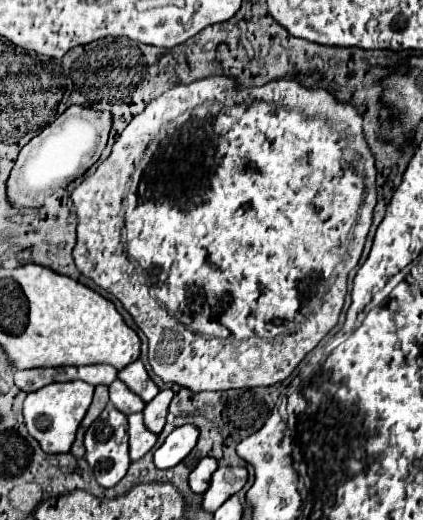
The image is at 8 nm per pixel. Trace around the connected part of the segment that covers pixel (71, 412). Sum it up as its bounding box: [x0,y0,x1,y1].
[23,380,93,454]

